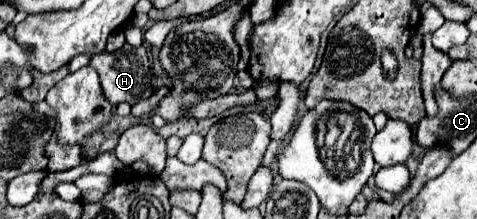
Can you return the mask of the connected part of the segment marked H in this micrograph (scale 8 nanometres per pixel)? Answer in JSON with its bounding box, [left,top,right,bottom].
[91,44,153,106]

